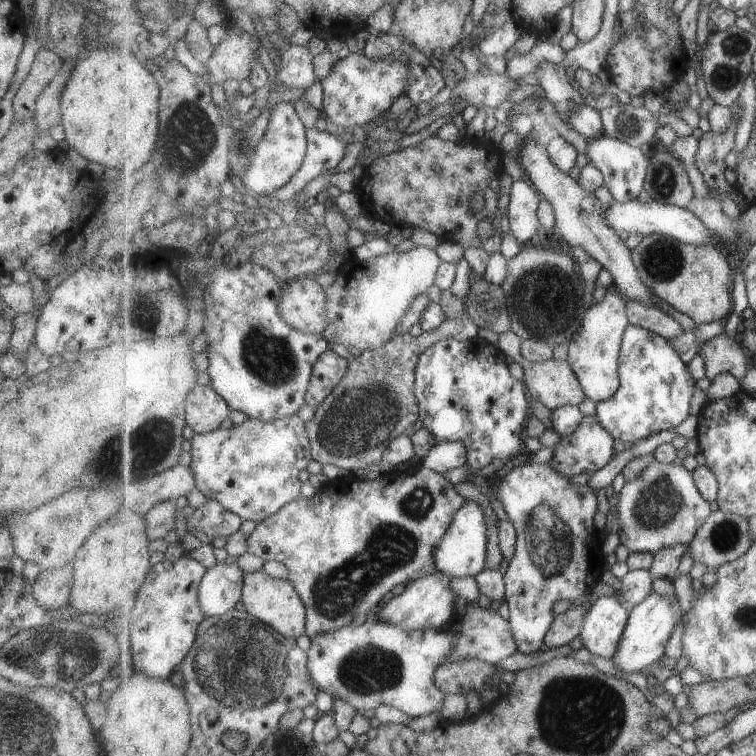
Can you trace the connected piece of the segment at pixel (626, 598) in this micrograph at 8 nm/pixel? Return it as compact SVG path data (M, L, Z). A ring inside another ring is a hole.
M650 569L628 571L622 578L622 602L630 610L654 593L654 576Z

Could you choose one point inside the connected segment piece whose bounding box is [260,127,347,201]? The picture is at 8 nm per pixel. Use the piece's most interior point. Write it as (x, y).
(325, 151)

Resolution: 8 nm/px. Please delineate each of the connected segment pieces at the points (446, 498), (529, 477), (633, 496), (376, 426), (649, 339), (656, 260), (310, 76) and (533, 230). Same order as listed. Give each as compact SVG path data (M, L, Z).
M423 466L416 471L393 471L391 478L387 478L387 476L383 474L375 479L368 480L358 479L352 476L343 476L343 480L339 480L337 490L327 490L327 492L321 492L321 490L319 490L314 496L311 496L311 498L301 496L281 508L279 512L272 514L271 517L258 523L254 531L249 535L248 552L259 556L259 558L265 562L269 560L285 562L285 566L289 568L288 579L296 586L297 592L299 592L301 598L304 599L307 609L306 634L310 639L317 638L319 634L329 634L329 632L333 632L333 630L343 629L344 626L351 624L351 622L355 620L355 617L361 614L368 616L374 613L374 611L385 603L391 590L393 590L397 584L404 584L406 587L408 584L438 571L436 567L437 546L440 545L445 533L448 532L449 527L453 524L453 519L456 517L457 512L466 505L467 501L463 494L459 494L459 490L455 490L455 485L449 482L449 479L444 473L438 473Z
M549 462L527 463L519 468L515 467L494 483L494 489L518 532L515 556L507 564L504 573L511 630L517 639L517 650L523 654L532 654L545 645L547 633L558 616L555 614L555 604L563 600L575 602L601 580L606 555L595 528L597 496L589 485L573 484L570 476L561 474L561 471L555 470Z
M657 459L637 478L624 481L616 506L623 524L623 544L630 552L651 554L675 544L689 545L713 512L710 502L697 488L693 471L689 472L685 466L665 464Z
M468 315L449 318L433 332L423 331L418 337L403 333L379 348L367 349L356 356L348 373L336 389L308 420L314 460L334 464L349 472L381 464L384 452L409 426L418 426L420 402L416 395L416 368L425 350L440 340L454 338L467 342L482 335Z
M630 324L625 333L623 346L621 346L621 391L614 401L596 405L596 414L601 424L611 432L615 441L636 443L638 440L647 438L653 433L673 430L683 420L689 418L691 408L691 396L695 392L696 381L692 378L681 354L671 339L655 334L653 330L639 325Z
M655 233L632 249L643 282L665 302L689 316L697 325L726 320L733 310L733 268L711 244L693 246L673 236Z
M290 45L282 53L276 83L295 89L308 89L315 82L321 82L315 70L315 57L305 46Z
M527 177L512 183L509 196L505 199L510 230L517 242L523 246L539 232L541 218L538 214L540 202L538 189Z

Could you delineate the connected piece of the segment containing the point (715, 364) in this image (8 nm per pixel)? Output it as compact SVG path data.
M723 333L709 339L702 344L701 354L709 380L721 372L729 372L741 384L754 364L752 352L741 344L739 335L731 339Z

